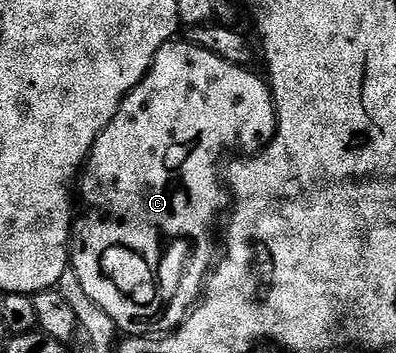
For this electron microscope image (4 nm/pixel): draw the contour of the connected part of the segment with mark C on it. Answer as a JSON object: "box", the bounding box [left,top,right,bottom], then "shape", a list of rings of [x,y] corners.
{"box":[69,39,277,337],"shape":[[[173,39],[157,51],[145,79],[130,95],[123,100],[117,115],[101,131],[91,149],[91,156],[85,162],[81,173],[81,189],[83,185],[83,210],[78,210],[71,226],[71,243],[69,246],[69,265],[74,269],[77,279],[81,279],[81,287],[85,287],[85,295],[113,319],[116,330],[120,334],[133,337],[146,337],[148,335],[166,335],[182,325],[191,310],[199,303],[200,296],[205,288],[205,282],[213,268],[217,257],[217,245],[211,238],[211,228],[215,225],[215,216],[223,205],[225,185],[221,180],[221,165],[219,160],[226,149],[231,149],[235,144],[248,145],[248,150],[258,151],[271,142],[275,137],[277,118],[275,115],[275,101],[271,98],[271,87],[262,76],[250,73],[250,68],[244,67],[234,61],[226,61],[213,51],[205,51],[201,47],[191,44],[190,40]]]}

